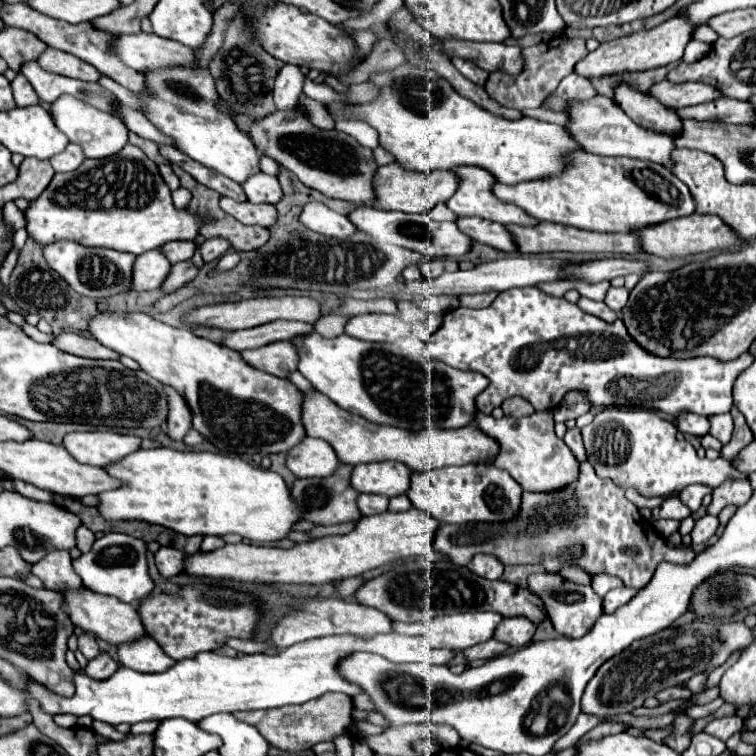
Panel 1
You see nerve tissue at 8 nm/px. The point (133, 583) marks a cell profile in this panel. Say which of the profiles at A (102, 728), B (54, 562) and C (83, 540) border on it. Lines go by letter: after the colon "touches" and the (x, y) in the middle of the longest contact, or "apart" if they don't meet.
A: apart
B: touches (76, 572)
C: touches (90, 548)

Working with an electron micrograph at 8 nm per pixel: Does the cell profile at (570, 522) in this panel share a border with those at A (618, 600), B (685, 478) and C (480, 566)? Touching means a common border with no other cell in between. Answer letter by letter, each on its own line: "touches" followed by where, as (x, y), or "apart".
A: touches (630, 587)
B: touches (604, 477)
C: touches (486, 553)

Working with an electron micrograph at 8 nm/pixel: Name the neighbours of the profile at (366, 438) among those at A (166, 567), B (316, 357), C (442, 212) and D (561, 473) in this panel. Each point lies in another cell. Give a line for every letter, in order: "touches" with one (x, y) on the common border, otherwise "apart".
A: apart
B: touches (381, 423)
C: apart
D: touches (490, 437)

